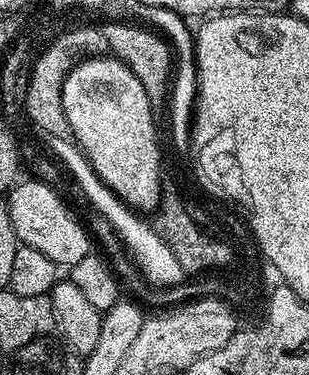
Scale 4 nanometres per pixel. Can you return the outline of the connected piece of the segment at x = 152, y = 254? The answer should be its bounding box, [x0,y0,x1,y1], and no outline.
[47,138,181,286]

